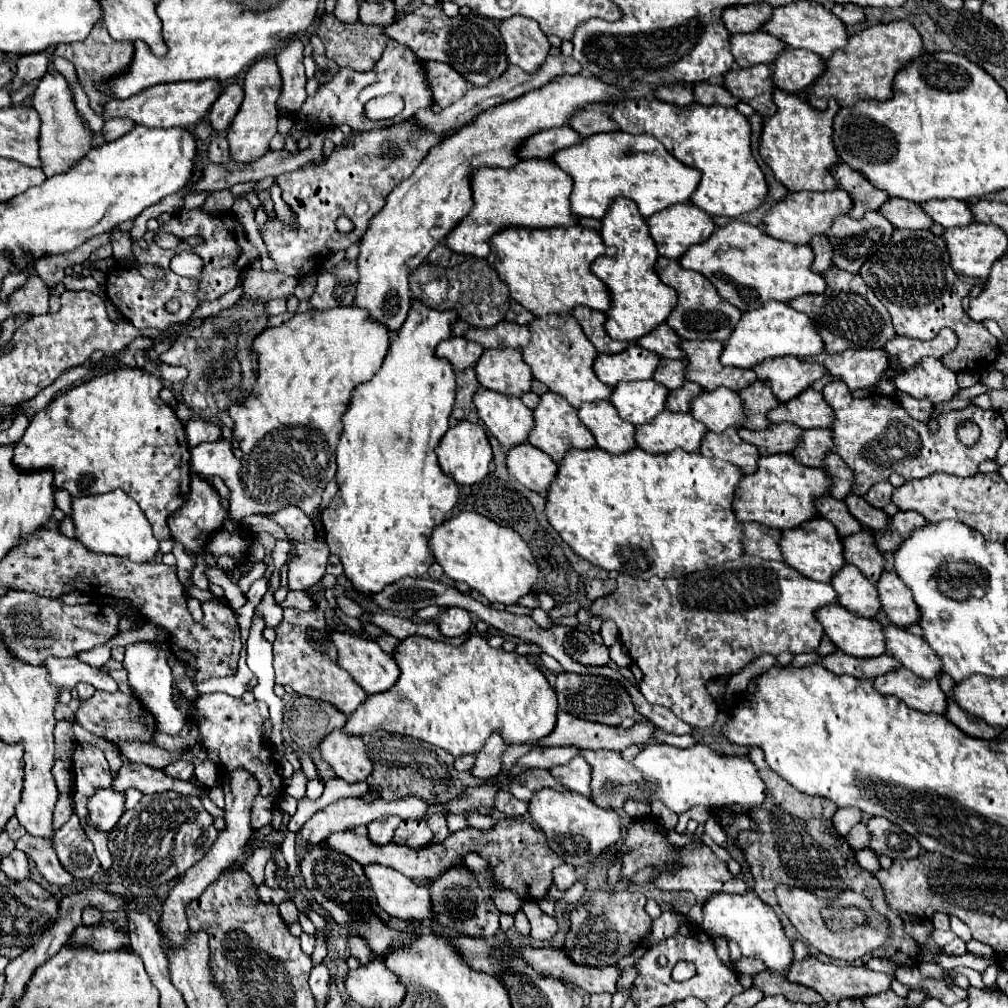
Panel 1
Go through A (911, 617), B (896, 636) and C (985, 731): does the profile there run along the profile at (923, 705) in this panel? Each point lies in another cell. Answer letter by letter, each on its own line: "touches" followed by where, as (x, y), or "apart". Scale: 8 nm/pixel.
A: apart
B: touches (917, 674)
C: touches (946, 704)

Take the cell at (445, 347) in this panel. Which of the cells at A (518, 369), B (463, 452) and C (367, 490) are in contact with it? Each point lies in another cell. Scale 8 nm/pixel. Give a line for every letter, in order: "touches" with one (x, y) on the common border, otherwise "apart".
A: touches (479, 358)
B: apart
C: touches (445, 357)

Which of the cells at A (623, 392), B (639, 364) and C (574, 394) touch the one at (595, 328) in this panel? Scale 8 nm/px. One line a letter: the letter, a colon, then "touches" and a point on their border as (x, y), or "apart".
A: apart
B: touches (614, 353)
C: touches (585, 333)

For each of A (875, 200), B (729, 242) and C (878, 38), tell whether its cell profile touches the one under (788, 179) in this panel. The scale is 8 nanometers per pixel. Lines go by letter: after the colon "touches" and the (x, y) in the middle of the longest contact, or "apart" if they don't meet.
A: touches (833, 176)
B: apart
C: touches (827, 105)

